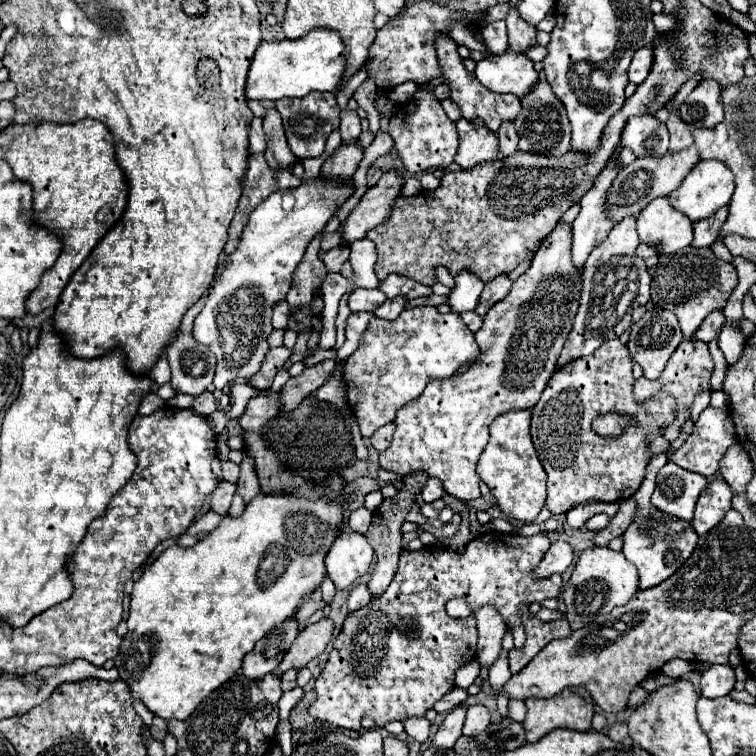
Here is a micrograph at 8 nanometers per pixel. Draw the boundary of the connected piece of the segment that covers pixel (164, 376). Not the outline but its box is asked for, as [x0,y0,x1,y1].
[150,354,170,386]

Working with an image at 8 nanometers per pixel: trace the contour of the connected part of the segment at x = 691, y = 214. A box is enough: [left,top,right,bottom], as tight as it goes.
[668,160,734,222]

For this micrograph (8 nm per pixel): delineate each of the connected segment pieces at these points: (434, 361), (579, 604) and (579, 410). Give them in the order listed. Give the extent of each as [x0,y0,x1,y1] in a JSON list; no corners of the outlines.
[[344,306,476,438],[564,548,638,630],[530,338,676,514]]

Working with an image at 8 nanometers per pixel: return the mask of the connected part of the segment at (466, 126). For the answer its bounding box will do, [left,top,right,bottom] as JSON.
[454,118,498,170]

